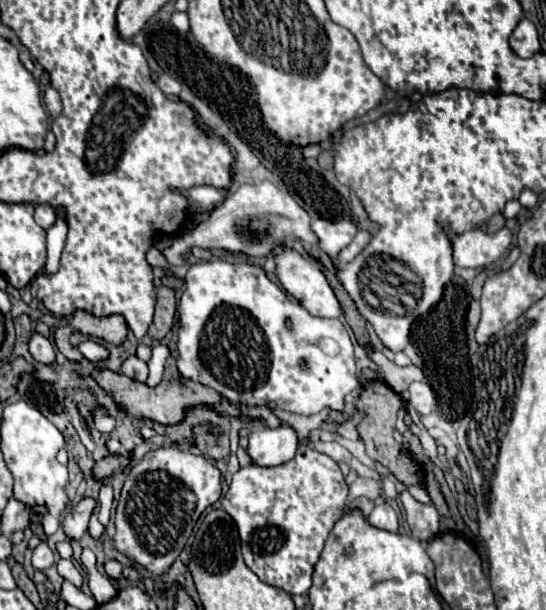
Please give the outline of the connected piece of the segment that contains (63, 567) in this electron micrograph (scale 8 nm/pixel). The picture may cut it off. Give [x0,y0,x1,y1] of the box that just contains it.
[57,559,83,591]

